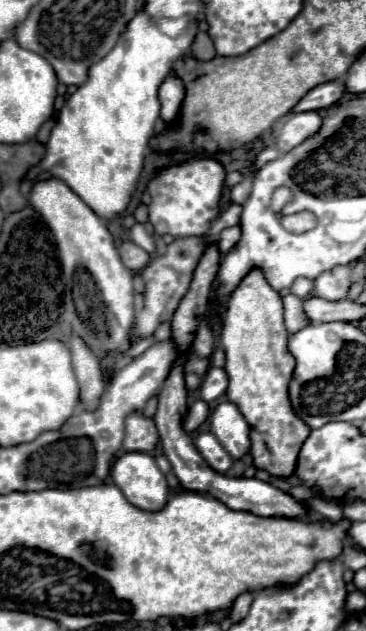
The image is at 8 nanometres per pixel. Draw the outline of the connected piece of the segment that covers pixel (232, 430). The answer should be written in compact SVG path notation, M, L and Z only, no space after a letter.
M222 402L212 412L212 434L216 434L218 442L232 454L234 460L240 460L244 454L250 452L250 428L240 410L232 402Z

